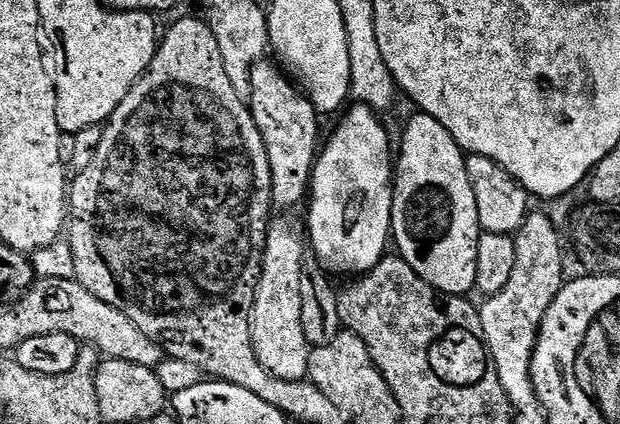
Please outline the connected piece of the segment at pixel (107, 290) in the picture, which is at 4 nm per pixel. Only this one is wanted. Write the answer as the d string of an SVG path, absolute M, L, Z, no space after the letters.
M184 17L181 21L174 22L165 33L163 30L150 67L103 126L102 143L94 155L94 163L79 170L73 181L71 178L70 224L66 229L66 241L73 251L75 280L79 281L82 287L86 287L90 295L102 299L102 303L110 303L110 307L123 311L169 358L194 363L194 367L201 369L209 378L246 387L254 391L254 395L275 402L276 392L282 388L282 382L279 377L264 369L252 346L252 308L256 288L264 270L264 247L270 216L268 217L268 209L264 206L263 199L252 197L256 193L256 161L252 158L252 149L248 146L247 135L244 134L240 105L242 99L234 91L230 75L226 75L222 51L218 51L218 39L214 39L214 31L208 26L207 20Z

